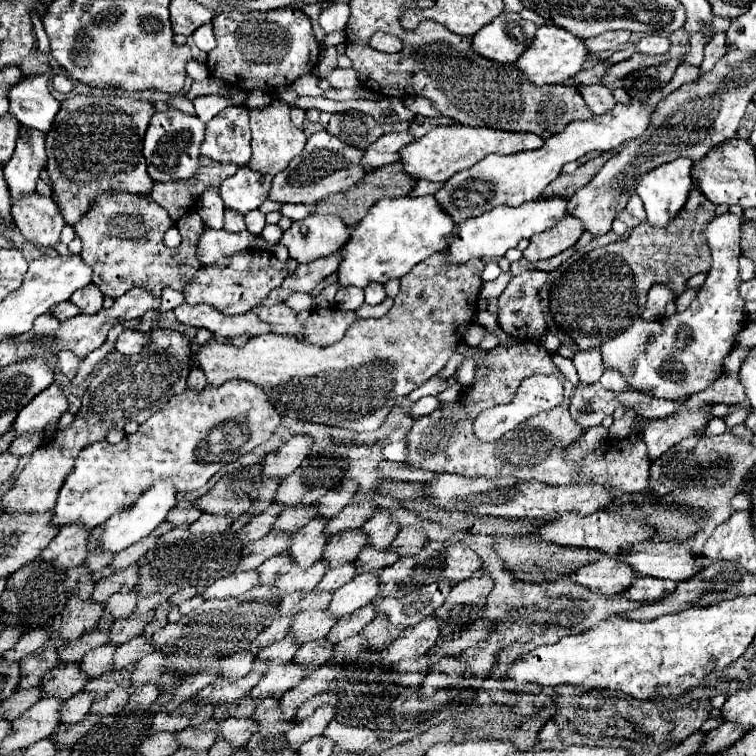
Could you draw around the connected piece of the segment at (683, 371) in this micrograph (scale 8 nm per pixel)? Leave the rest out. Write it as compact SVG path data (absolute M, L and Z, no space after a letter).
M726 213L704 227L712 249L712 269L698 299L684 313L658 321L636 319L628 331L618 333L602 345L604 367L622 373L630 389L656 399L688 399L710 387L724 373L722 359L734 349L734 337L748 321L744 299L738 295L740 223L742 217Z

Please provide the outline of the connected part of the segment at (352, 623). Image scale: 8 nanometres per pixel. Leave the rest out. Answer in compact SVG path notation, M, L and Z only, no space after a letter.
M364 605L362 609L354 611L352 615L338 619L336 627L332 627L330 633L326 635L326 641L328 641L330 645L338 645L340 641L344 641L344 639L348 639L348 637L360 633L374 617L376 617L374 607L372 607L372 605Z

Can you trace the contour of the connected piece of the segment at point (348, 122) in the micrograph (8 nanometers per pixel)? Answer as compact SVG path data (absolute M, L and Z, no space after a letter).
M334 113L326 131L336 135L340 141L346 145L364 149L372 145L378 137L384 133L394 133L394 131L408 131L410 123L392 123L392 125L382 125L372 121L364 113Z

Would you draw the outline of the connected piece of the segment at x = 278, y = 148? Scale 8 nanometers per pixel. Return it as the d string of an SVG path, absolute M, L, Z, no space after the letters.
M273 97L272 102L267 107L250 111L252 159L250 159L248 167L252 171L278 175L304 149L306 135L302 129L298 129L292 123L290 111L290 106L276 97Z

